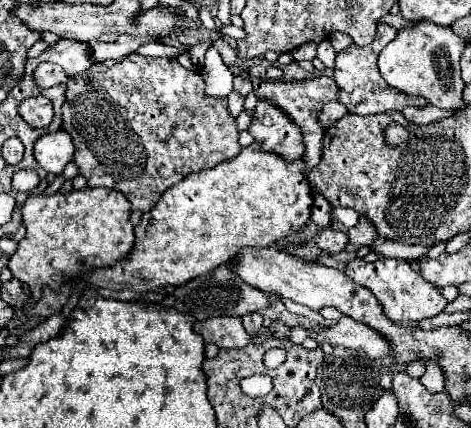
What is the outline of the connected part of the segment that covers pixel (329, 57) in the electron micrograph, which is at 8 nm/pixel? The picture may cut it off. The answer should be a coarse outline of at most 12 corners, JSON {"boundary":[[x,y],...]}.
{"boundary":[[329,39],[321,42],[321,61],[334,69],[336,52]]}

